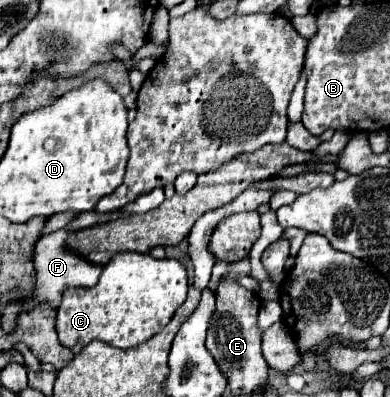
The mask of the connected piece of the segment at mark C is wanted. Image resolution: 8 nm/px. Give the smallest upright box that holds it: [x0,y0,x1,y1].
[56,252,186,354]

